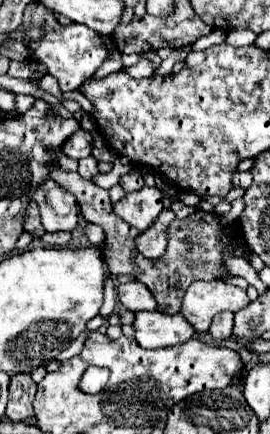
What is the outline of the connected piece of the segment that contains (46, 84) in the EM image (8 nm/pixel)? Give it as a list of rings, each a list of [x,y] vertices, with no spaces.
[[[50,74],[45,75],[45,77],[41,77],[41,79],[37,79],[37,81],[33,81],[39,89],[43,89],[43,91],[47,91],[47,93],[51,93],[51,95],[55,95],[55,97],[61,97],[61,89],[59,89],[59,85],[57,85],[57,81],[55,81],[55,77]]]

